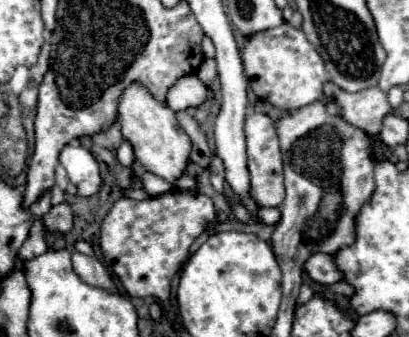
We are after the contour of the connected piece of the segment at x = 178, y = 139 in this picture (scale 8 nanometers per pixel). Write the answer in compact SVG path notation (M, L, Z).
M138 81L128 85L120 97L118 123L122 127L124 139L130 141L134 147L136 161L144 169L148 169L150 173L154 173L154 175L158 175L170 183L184 173L192 143L190 143L188 135L178 127L174 111L166 103L156 101L148 93L148 89L144 89L144 85L140 85Z

